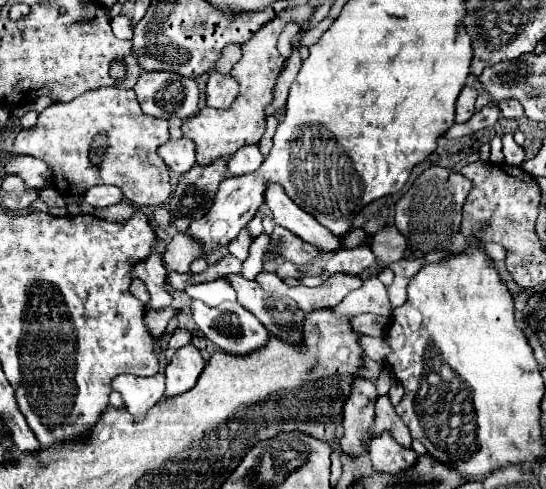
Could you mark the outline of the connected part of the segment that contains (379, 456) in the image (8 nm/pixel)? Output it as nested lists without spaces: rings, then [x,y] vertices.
[[[382,432],[380,436],[370,440],[370,460],[374,470],[378,472],[400,472],[414,464],[418,458],[412,448],[400,446],[390,432]]]

